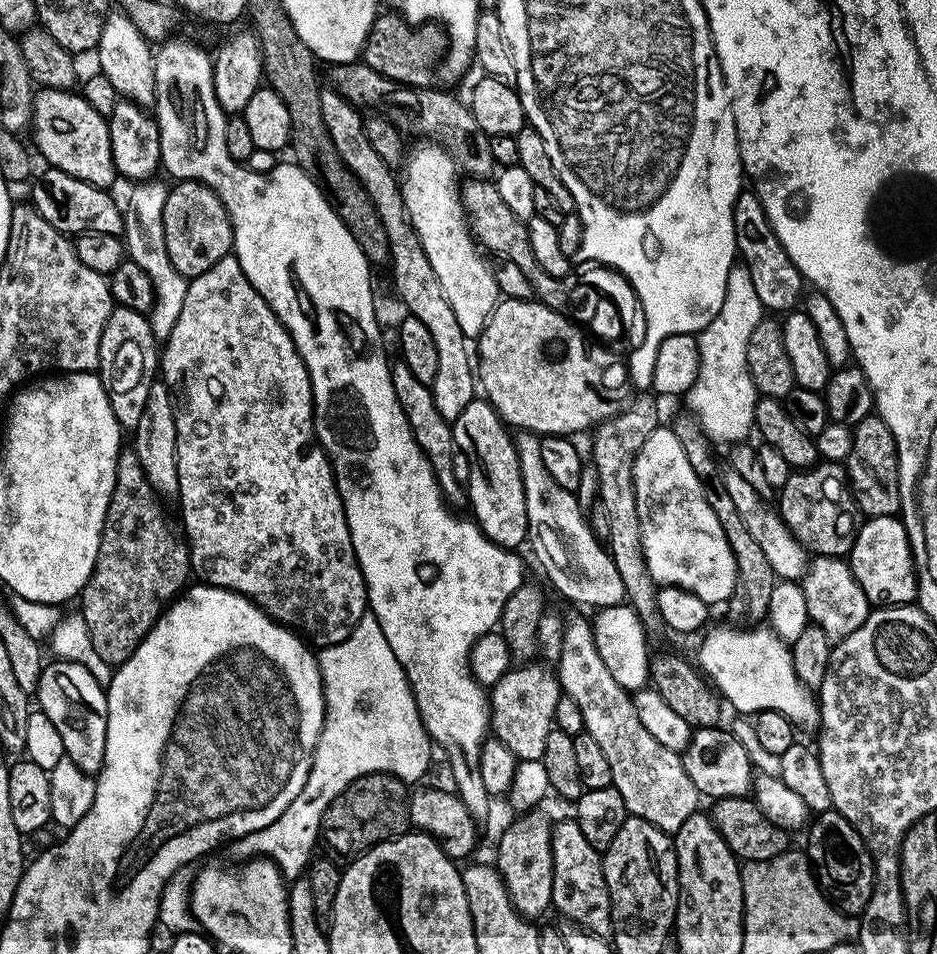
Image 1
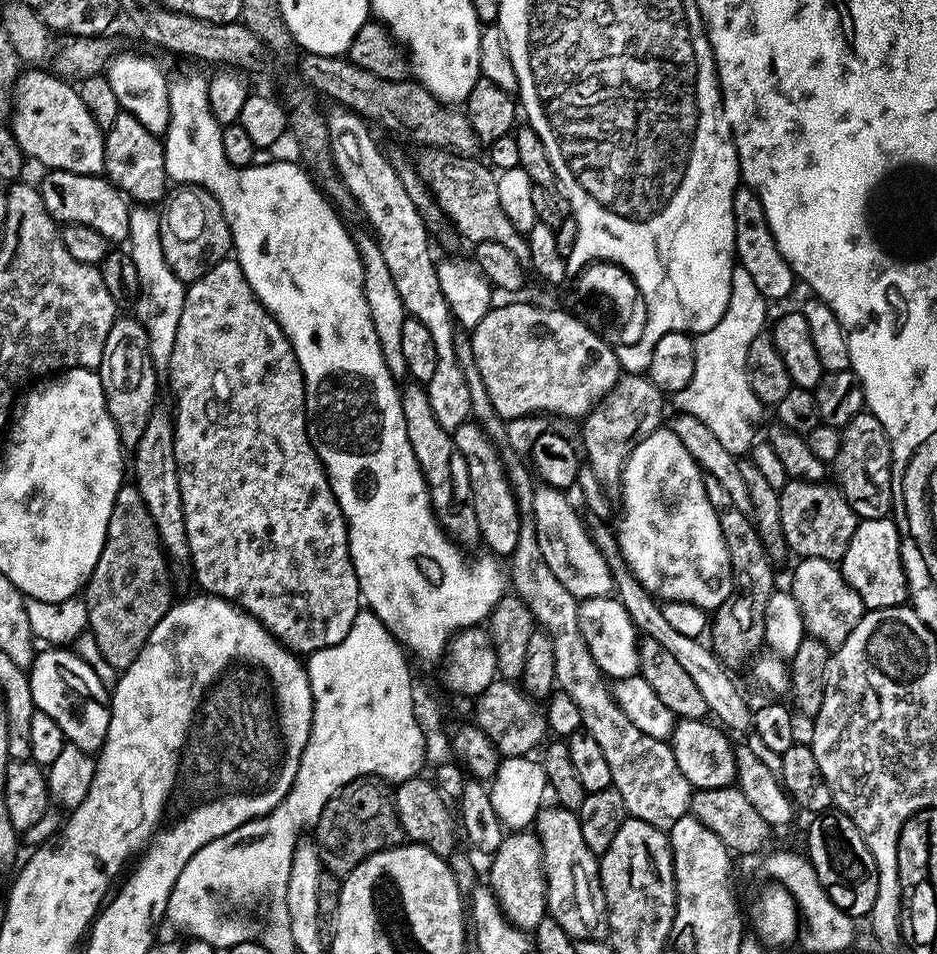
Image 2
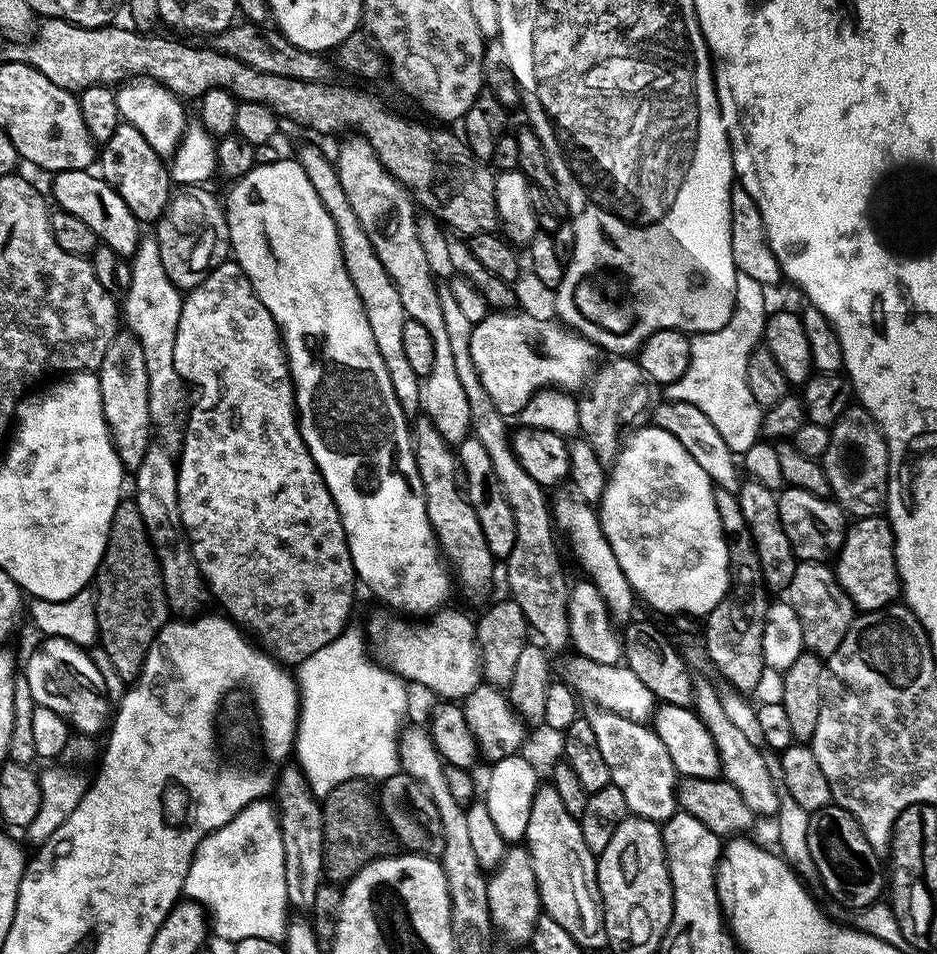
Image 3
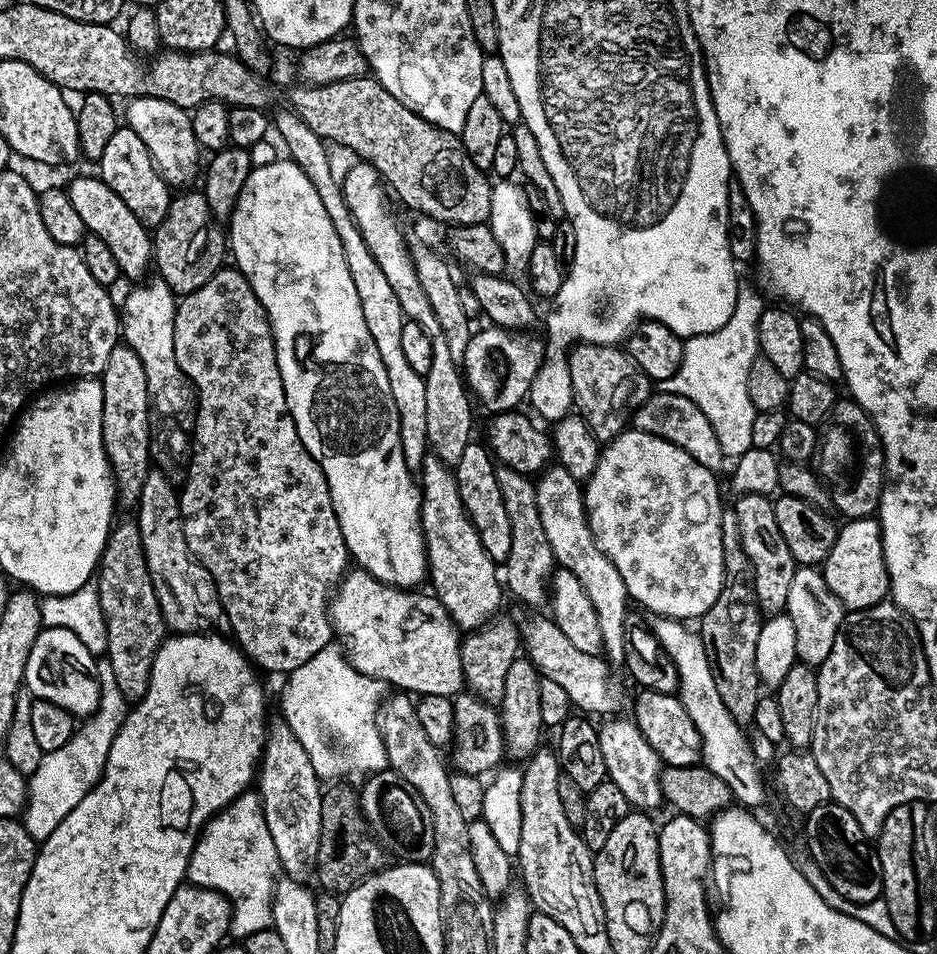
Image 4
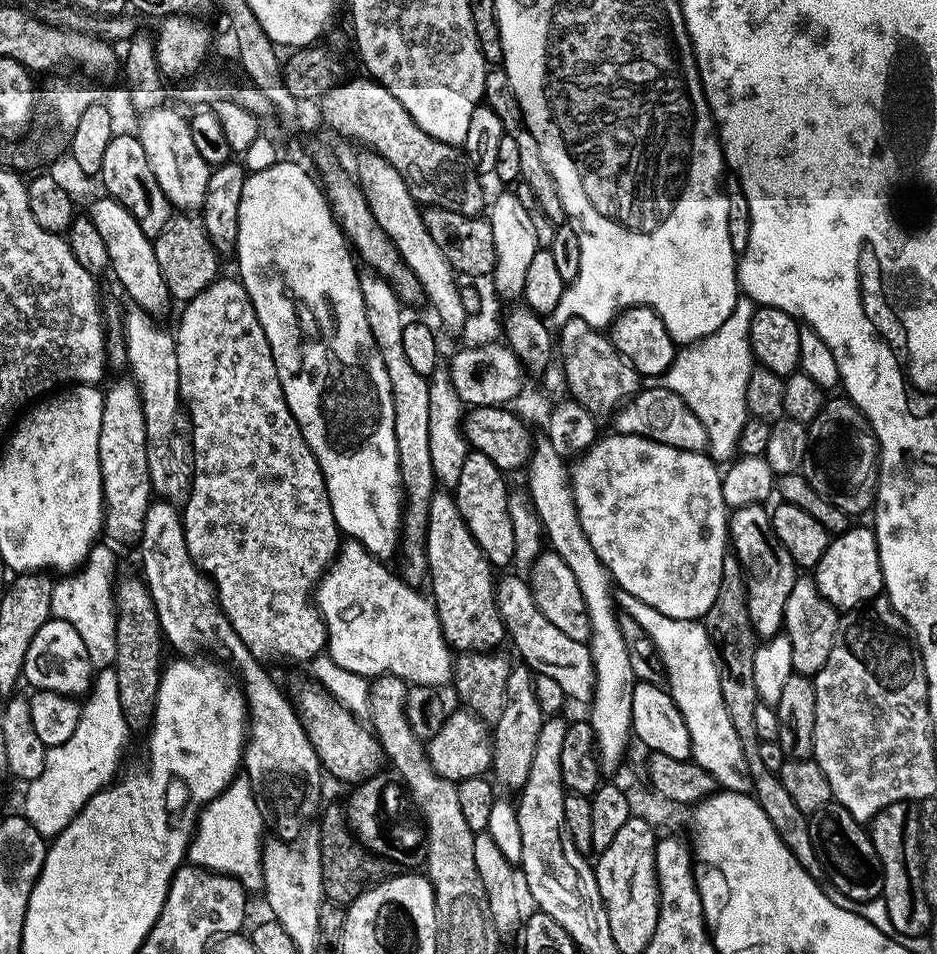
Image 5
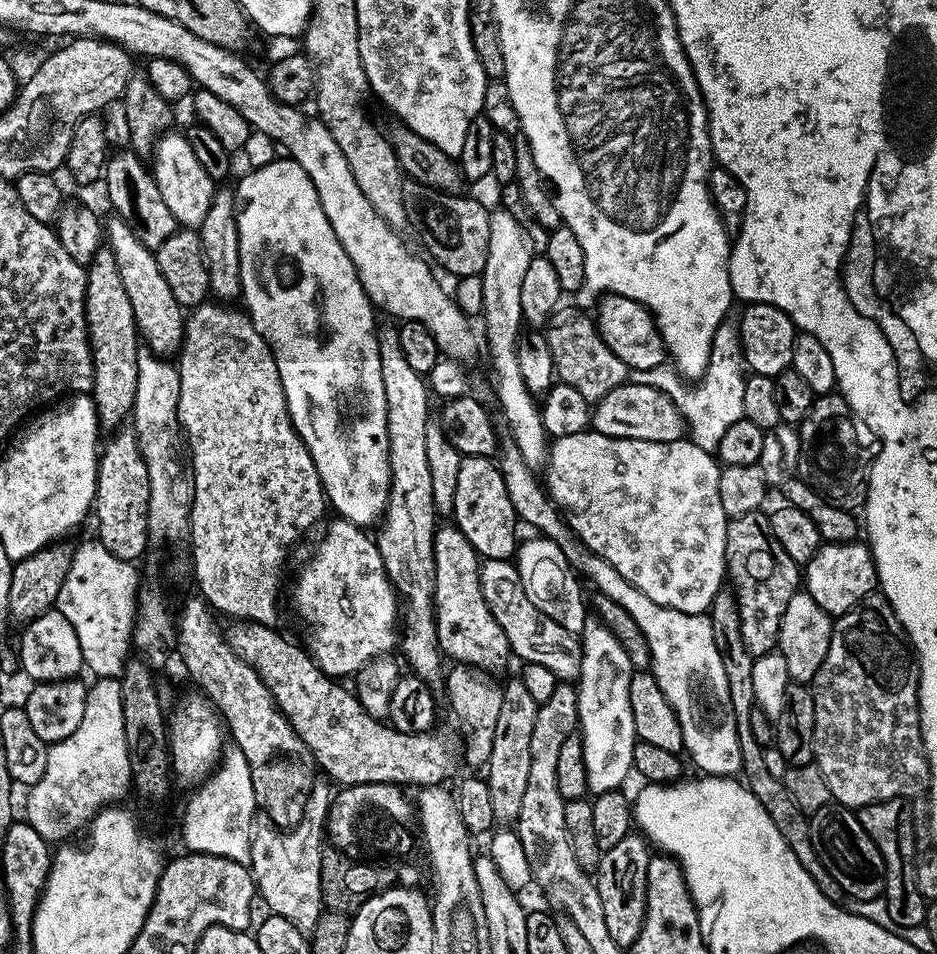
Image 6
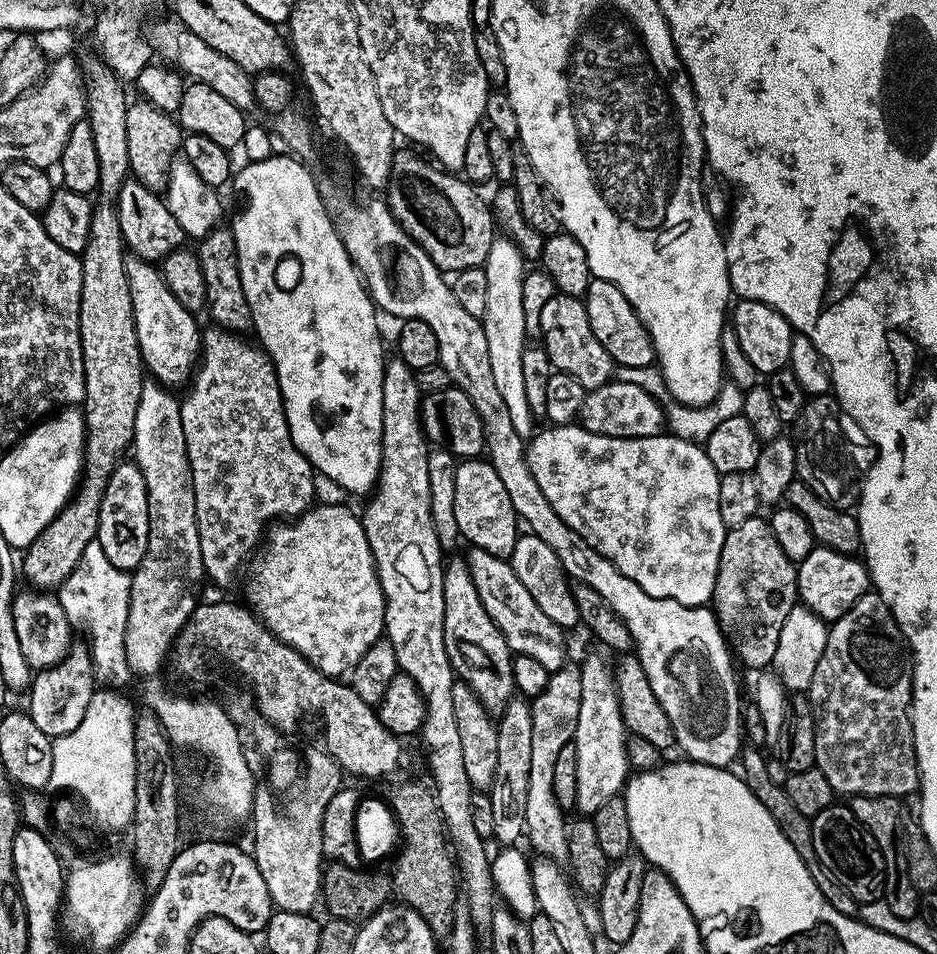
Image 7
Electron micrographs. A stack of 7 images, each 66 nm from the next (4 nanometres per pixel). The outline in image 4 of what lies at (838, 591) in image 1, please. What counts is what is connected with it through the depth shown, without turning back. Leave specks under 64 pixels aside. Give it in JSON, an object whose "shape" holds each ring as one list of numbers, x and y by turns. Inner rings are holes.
{"shape":[[797,567,794,582,790,582,786,614,794,622,797,661,813,666,824,664,834,650,834,638,844,622,846,609,830,586,826,586,826,578,819,567]]}

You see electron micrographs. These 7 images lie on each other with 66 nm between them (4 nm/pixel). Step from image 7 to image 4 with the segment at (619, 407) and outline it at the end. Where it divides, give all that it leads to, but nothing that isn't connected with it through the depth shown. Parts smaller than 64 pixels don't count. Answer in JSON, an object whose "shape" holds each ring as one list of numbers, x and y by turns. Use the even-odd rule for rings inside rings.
{"shape":[[663,390,653,391,652,395,646,398,646,402,642,402,640,409,632,415,630,424,637,432,654,434,686,450,690,458,694,458,714,473,719,473,720,467,726,463,722,446,718,446,718,434,714,434,714,426,710,426,710,418,706,418,706,414,702,414,702,410,698,410,698,406,694,406,694,402,690,402,690,398,682,394]]}

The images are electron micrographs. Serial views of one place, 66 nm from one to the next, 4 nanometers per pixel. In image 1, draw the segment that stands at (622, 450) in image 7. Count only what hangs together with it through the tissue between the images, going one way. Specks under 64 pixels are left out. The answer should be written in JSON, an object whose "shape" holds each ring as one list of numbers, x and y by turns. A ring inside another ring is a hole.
{"shape":[[658,426,646,442,642,442,642,450,638,450,634,462,634,494,638,506,638,522,642,550,646,558,646,570,650,570,650,578,654,578,657,586,690,590,690,594,698,594,702,602,709,606,723,605,732,599,736,588,736,563,734,554,726,542,726,534,722,534,722,526,714,510,710,510,710,502,706,502,704,486,694,474,686,451,673,434,671,427]]}

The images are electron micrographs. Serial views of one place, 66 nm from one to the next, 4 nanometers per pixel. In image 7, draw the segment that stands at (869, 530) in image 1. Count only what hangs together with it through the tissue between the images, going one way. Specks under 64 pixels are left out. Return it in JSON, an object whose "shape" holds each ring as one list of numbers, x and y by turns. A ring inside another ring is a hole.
{"shape":[[819,546,812,549,806,558,799,561,796,570,796,590,798,600,805,608,809,608,818,618,831,622,842,618,869,591,870,577,863,559,847,556,829,548]]}

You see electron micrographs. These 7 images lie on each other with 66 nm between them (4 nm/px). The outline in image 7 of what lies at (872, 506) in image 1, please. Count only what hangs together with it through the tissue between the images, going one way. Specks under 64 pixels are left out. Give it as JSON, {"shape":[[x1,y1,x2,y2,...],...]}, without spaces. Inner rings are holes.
{"shape":[[835,395,813,396,804,403,802,414,796,419,790,436,796,445,797,477,835,508,852,510,860,503,862,472,856,469,856,460,844,441,840,401]]}

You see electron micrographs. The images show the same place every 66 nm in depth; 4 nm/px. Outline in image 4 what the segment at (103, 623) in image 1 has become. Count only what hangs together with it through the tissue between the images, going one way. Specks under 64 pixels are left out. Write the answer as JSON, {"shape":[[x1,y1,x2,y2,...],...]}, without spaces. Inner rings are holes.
{"shape":[[128,518,121,524,120,521,113,523,104,553,100,556,95,583,105,616,108,639,106,659,110,666,114,666,114,682,118,682,118,690,125,701,138,701,150,686,154,658,166,638,166,627,162,610,158,606,158,594,146,566,142,534,135,519]]}

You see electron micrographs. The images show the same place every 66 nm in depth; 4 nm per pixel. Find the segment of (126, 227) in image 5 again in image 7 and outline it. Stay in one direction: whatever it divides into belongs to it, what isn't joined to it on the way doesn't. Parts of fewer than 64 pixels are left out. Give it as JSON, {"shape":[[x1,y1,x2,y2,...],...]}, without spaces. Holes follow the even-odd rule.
{"shape":[[135,254,125,255,126,278,130,282,130,302,134,310,134,330,138,334,138,346,144,359,145,369,150,373,151,379,165,385,187,385,193,379,198,368,198,361,202,355,202,328,196,325,197,317,170,294,170,290,164,284,164,279,159,267]]}

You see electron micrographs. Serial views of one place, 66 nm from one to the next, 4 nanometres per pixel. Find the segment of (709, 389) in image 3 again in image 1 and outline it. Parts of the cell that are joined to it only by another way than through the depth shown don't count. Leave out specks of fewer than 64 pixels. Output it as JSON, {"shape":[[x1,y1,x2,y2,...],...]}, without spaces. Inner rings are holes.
{"shape":[[743,262,733,263,726,278,726,298,722,298,722,310,698,333,698,378,686,394,687,411,696,417,701,430,713,445,731,446,749,439,748,431,754,428,754,410,758,393,750,378,746,362,746,345,754,326,765,319,766,309,758,298,750,270]]}

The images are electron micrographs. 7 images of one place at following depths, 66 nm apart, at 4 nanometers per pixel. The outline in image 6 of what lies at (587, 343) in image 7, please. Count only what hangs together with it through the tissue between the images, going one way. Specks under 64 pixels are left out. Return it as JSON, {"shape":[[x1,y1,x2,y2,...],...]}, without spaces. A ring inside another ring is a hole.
{"shape":[[557,307,546,325,555,375,559,383,569,384,574,390,578,390,578,394,582,394,582,398,589,402,599,402,606,394,610,394,610,390,614,390,614,386,629,379,630,370,624,365,622,358,618,358,618,354,614,354,614,350,610,350,606,342,602,342,589,313,587,316,576,308,564,307]]}

